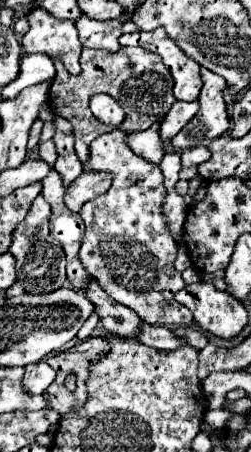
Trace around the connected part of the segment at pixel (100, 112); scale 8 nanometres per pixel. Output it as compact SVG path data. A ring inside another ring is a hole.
M93 95L89 101L91 113L103 123L103 125L121 125L125 119L125 111L123 107L119 107L119 103L115 103L115 99L111 99L109 95Z

